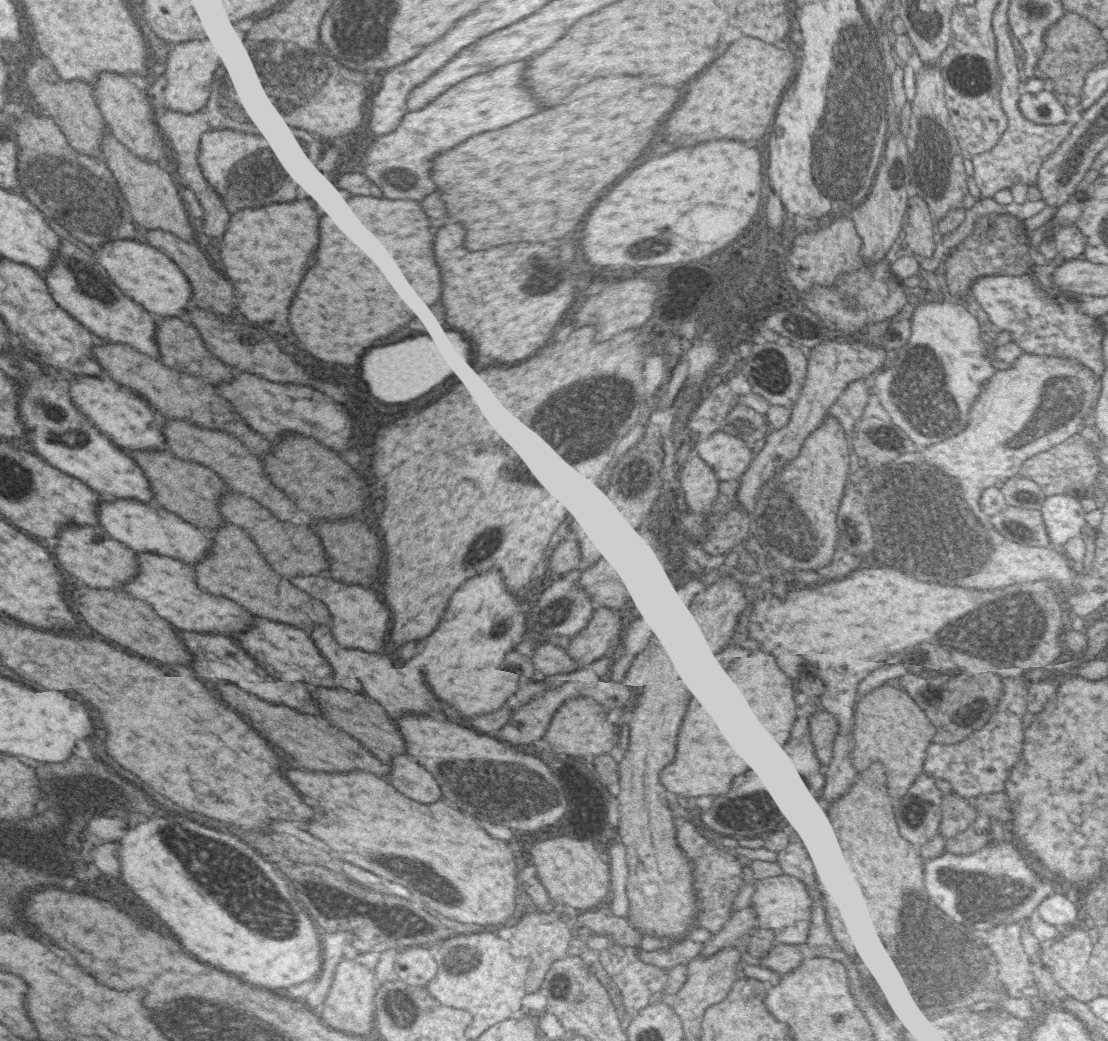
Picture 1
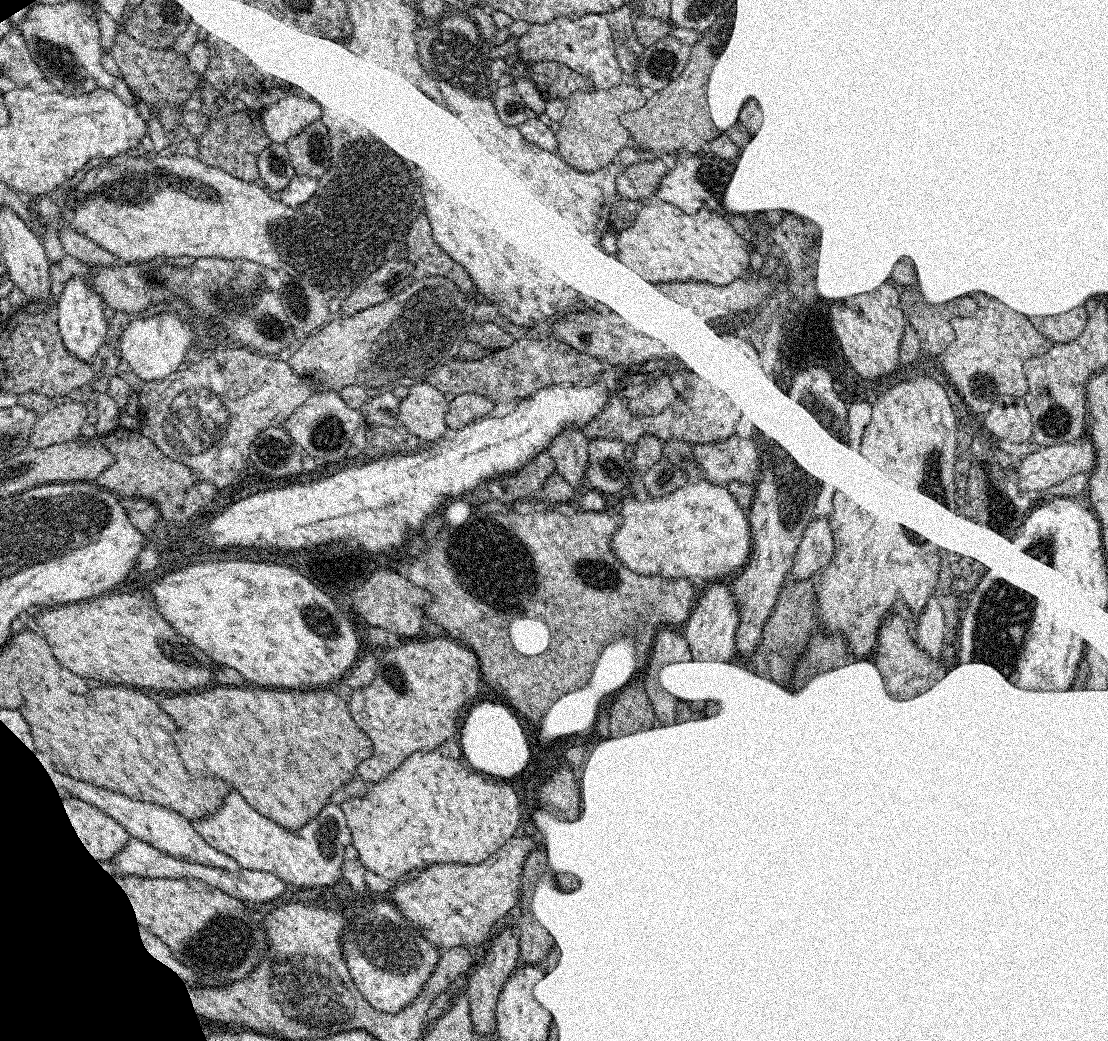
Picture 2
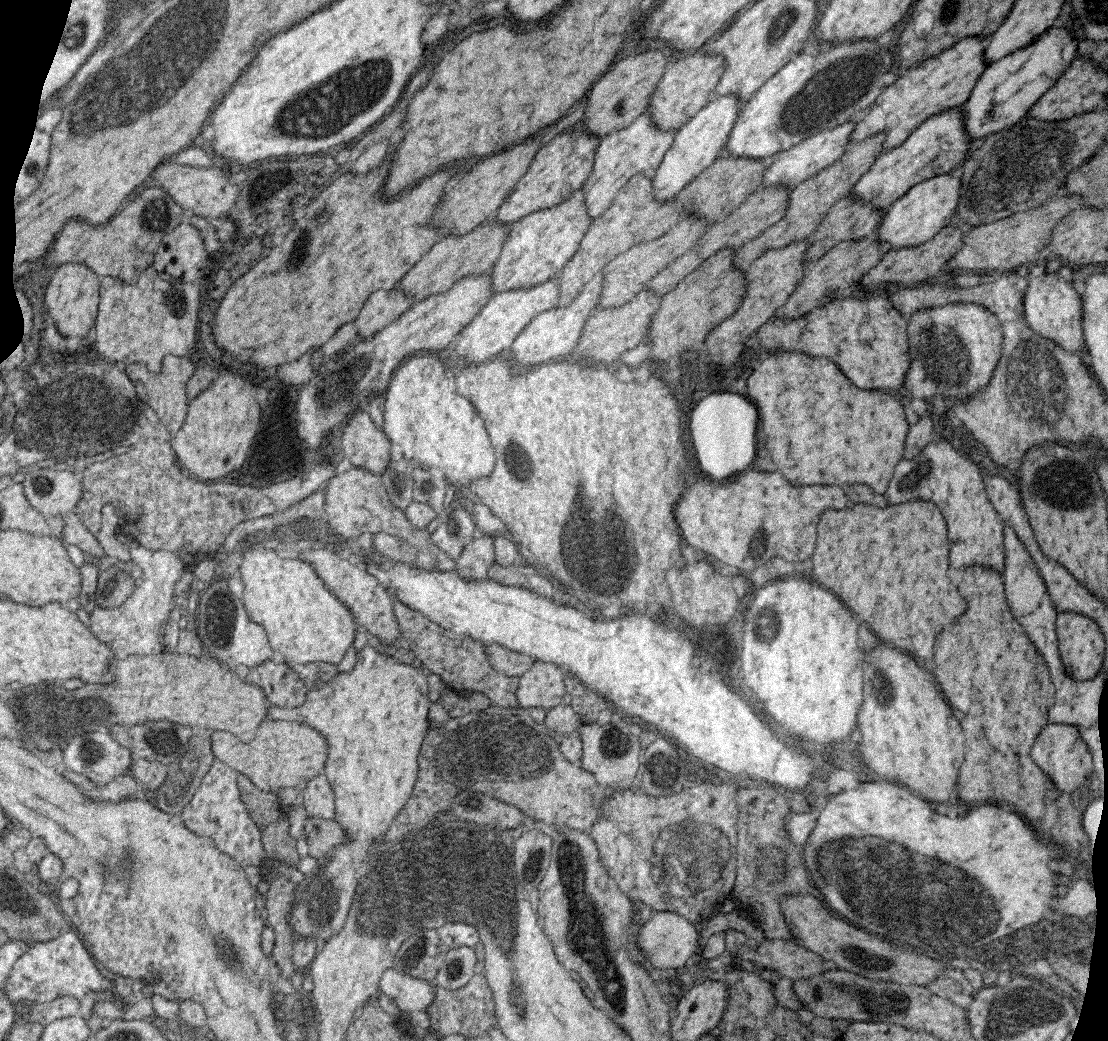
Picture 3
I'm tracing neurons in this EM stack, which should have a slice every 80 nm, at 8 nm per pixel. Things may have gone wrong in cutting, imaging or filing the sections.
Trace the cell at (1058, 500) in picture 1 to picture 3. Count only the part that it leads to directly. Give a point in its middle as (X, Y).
(409, 993)

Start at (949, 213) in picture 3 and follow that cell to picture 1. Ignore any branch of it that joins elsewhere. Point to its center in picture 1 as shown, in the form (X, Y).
(145, 272)

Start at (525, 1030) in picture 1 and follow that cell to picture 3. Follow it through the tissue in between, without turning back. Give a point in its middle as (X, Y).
(72, 298)

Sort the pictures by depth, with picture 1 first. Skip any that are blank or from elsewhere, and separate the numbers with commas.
1, 2, 3

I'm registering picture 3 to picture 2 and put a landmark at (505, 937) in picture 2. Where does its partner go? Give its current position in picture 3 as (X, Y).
(863, 289)

